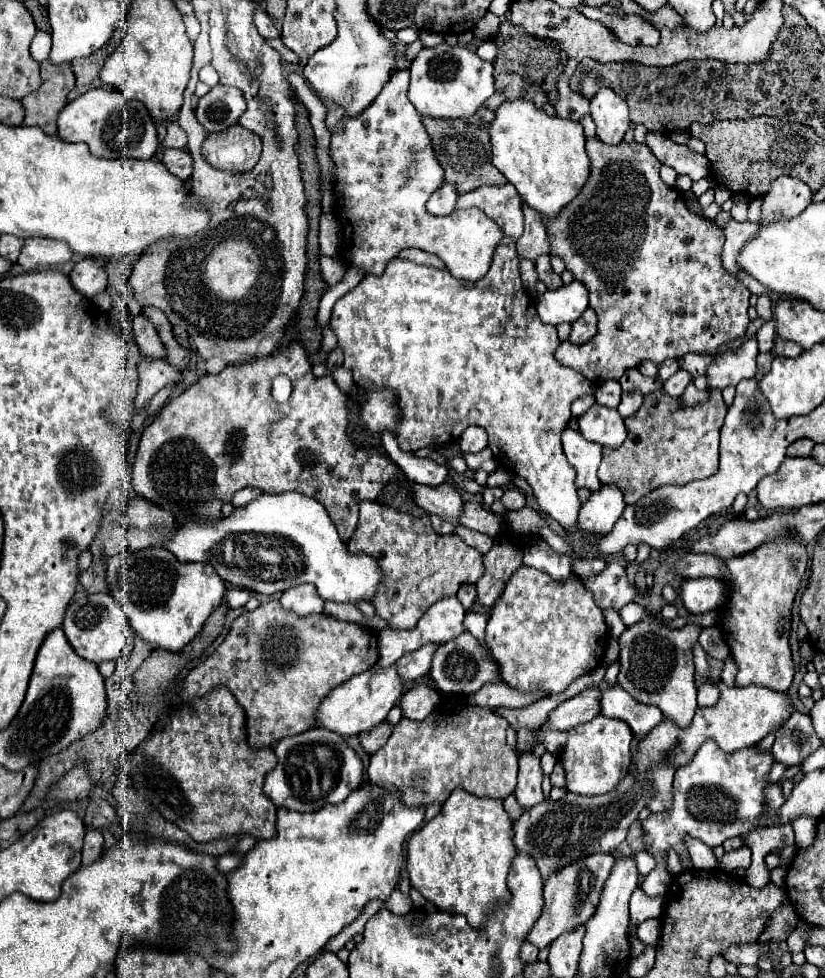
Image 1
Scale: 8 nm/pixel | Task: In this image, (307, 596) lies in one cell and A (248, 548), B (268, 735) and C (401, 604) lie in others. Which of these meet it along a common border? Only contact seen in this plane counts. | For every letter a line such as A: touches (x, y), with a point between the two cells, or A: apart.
A: touches (305, 583)
B: touches (295, 613)
C: apart

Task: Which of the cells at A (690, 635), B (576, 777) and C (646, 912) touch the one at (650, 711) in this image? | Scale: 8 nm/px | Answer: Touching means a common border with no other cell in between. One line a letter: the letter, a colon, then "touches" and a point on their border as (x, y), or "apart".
A: touches (639, 699)
B: touches (621, 720)
C: apart

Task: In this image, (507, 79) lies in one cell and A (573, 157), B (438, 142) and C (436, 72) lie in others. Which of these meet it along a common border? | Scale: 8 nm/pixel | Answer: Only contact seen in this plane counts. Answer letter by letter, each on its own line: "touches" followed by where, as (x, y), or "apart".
A: touches (520, 98)
B: touches (489, 109)
C: touches (493, 91)

